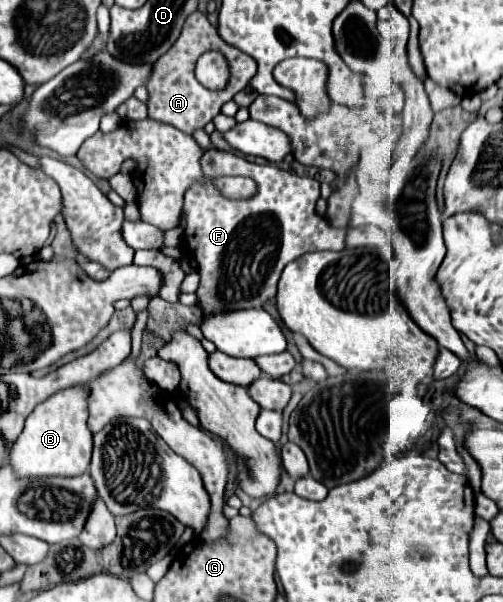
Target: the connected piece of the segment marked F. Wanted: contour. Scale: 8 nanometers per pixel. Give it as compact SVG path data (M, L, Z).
M210 149L202 157L202 169L206 177L222 177L222 175L242 175L252 177L258 183L258 193L248 201L230 201L224 199L212 185L194 185L184 195L182 207L182 227L184 227L184 243L188 255L198 263L200 287L198 307L202 309L204 317L216 313L230 313L240 309L258 309L264 307L266 301L274 299L276 285L280 279L282 269L298 259L304 253L312 251L342 251L346 247L346 229L330 225L324 217L316 215L314 205L320 197L320 183L312 177L298 177L296 173L288 173L284 169L272 165L256 165L250 163L234 153Z

